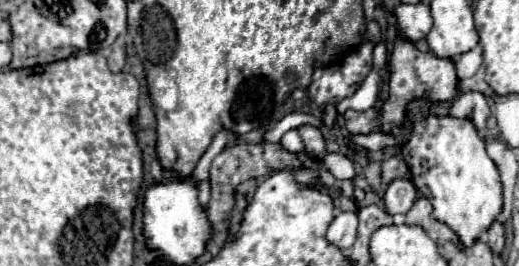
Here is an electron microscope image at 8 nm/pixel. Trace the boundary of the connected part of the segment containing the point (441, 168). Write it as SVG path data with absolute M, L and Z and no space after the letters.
M425 117L415 123L413 135L403 149L403 157L411 169L411 181L419 189L419 193L431 199L433 219L451 227L465 247L473 245L497 219L503 209L503 185L499 177L499 169L493 159L485 151L485 141L477 135L477 129L469 119L453 119L453 117Z

